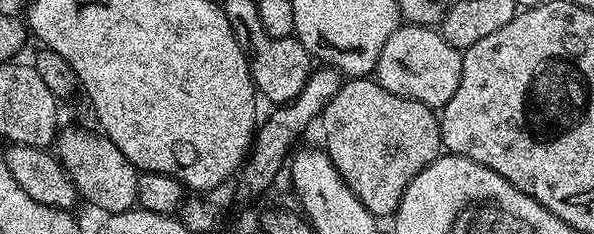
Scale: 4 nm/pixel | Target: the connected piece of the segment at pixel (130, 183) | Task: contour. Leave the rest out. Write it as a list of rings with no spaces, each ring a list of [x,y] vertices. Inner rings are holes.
[[[62,127],[55,141],[55,155],[84,199],[86,196],[105,214],[126,212],[137,204],[139,169],[125,157],[119,146],[115,146],[115,142],[94,132],[88,132],[85,128]]]

